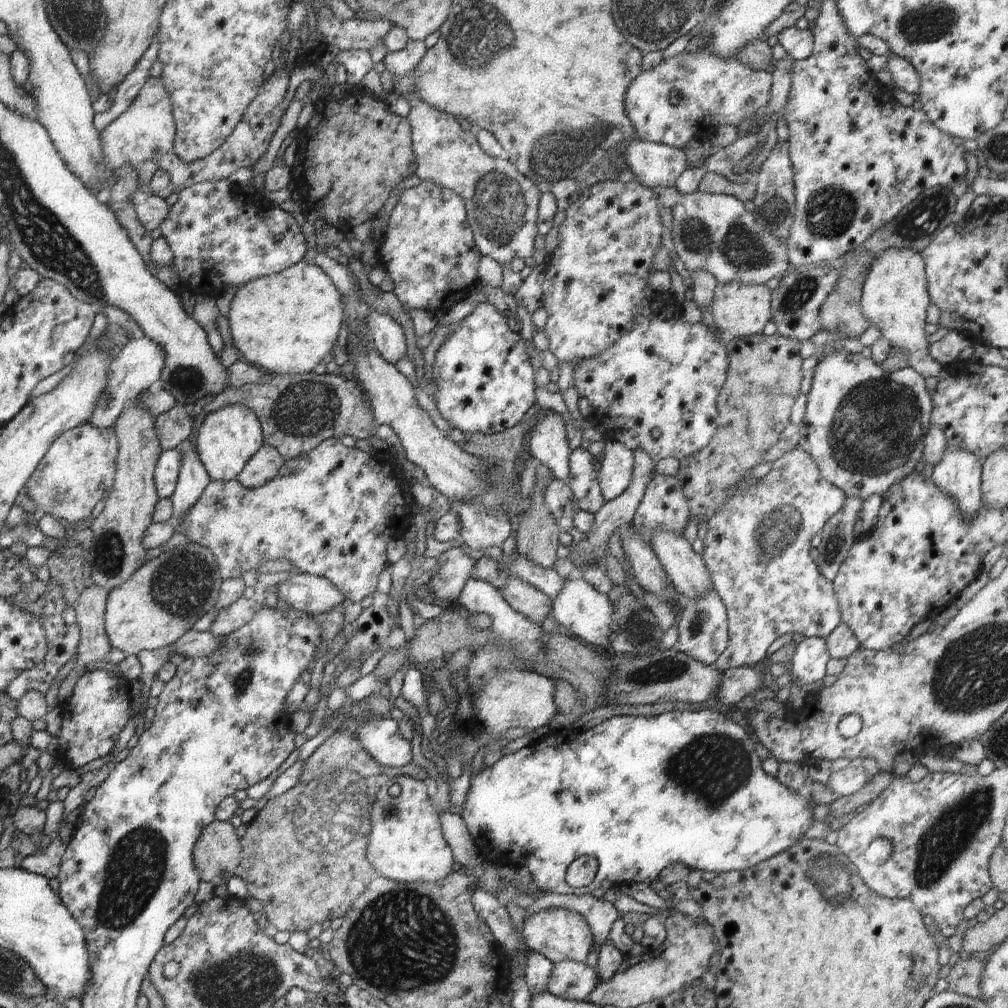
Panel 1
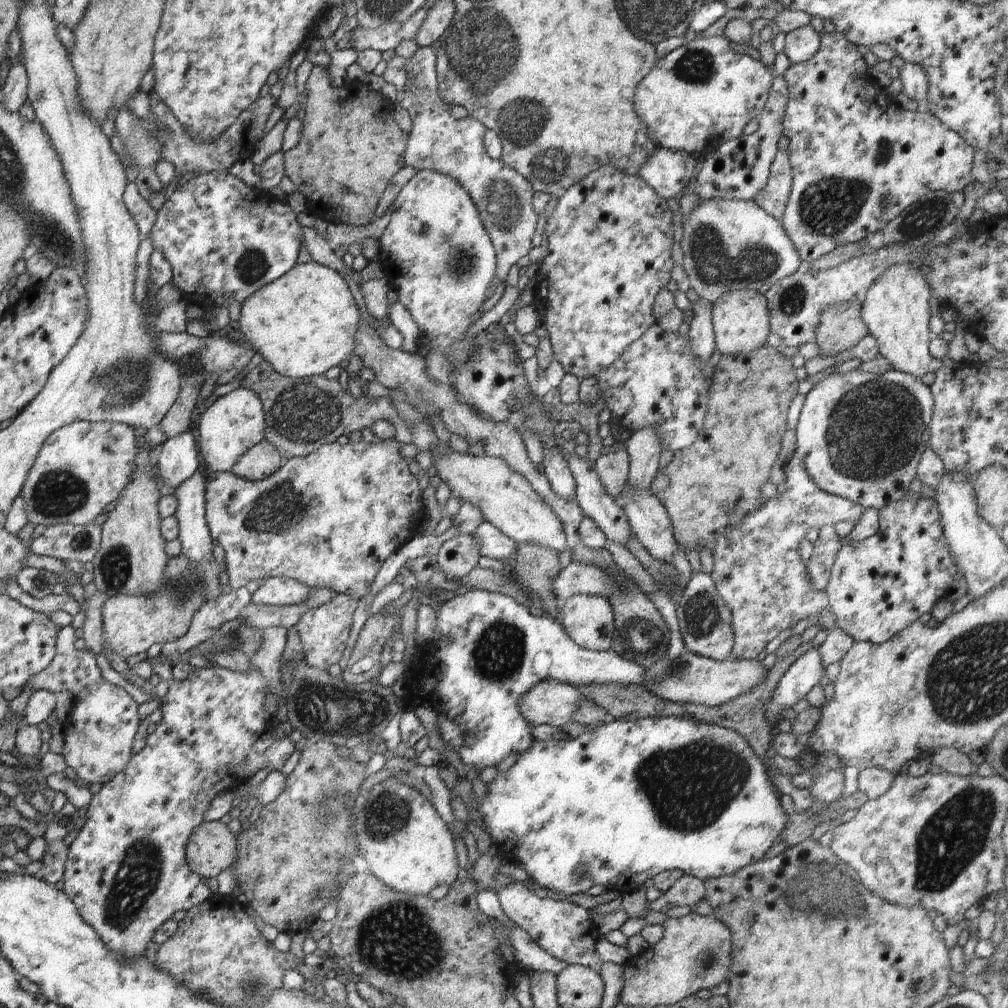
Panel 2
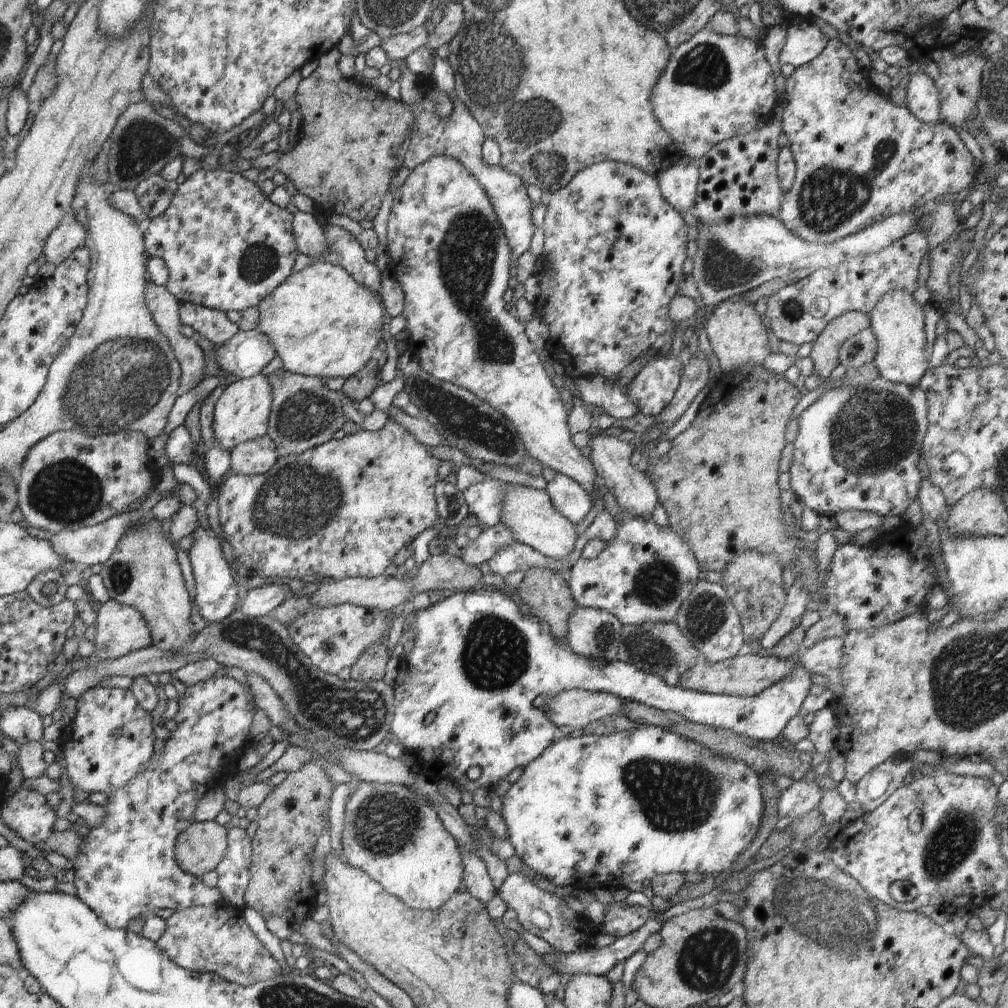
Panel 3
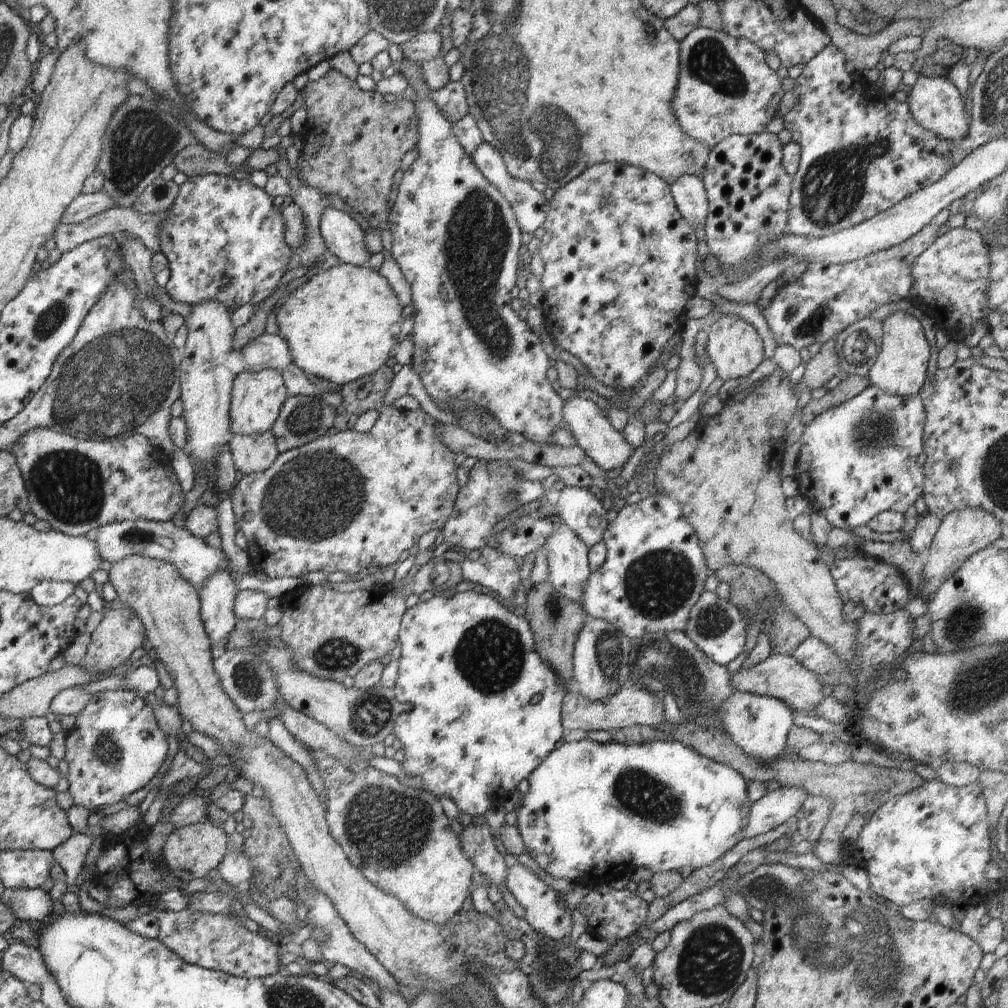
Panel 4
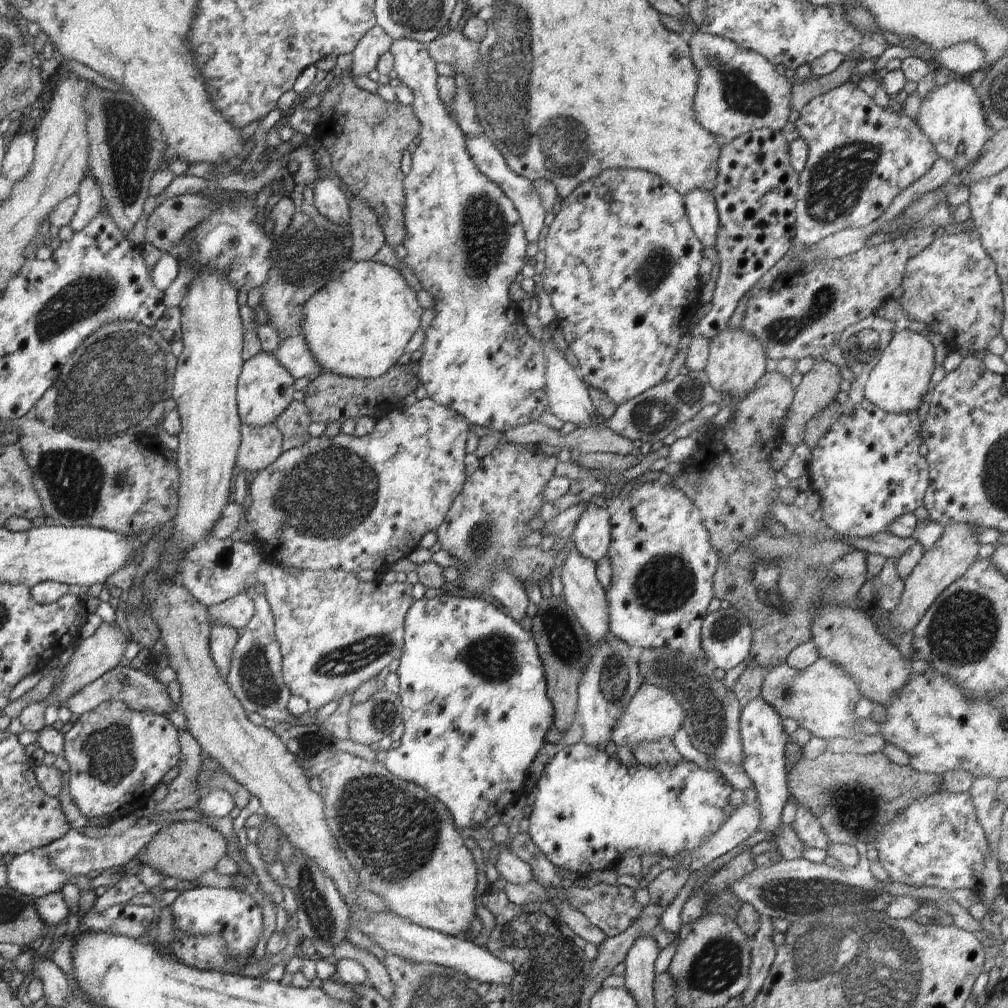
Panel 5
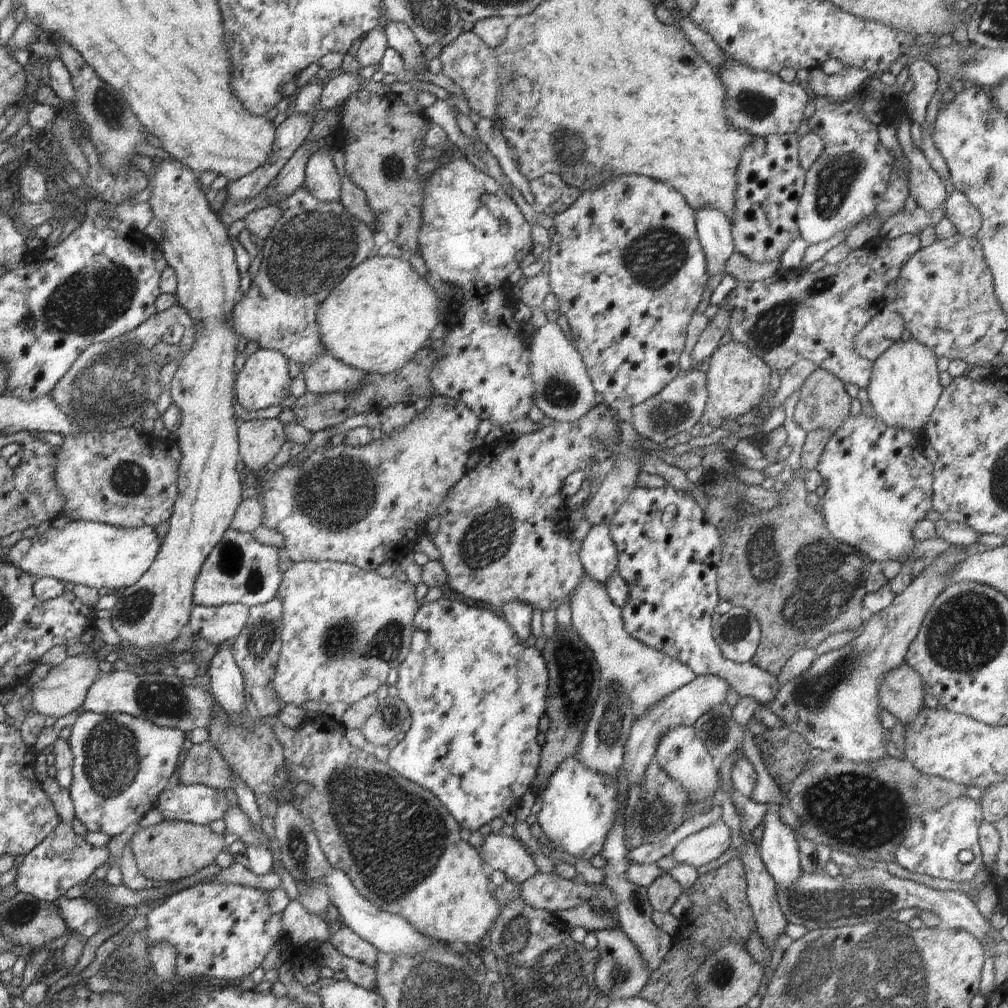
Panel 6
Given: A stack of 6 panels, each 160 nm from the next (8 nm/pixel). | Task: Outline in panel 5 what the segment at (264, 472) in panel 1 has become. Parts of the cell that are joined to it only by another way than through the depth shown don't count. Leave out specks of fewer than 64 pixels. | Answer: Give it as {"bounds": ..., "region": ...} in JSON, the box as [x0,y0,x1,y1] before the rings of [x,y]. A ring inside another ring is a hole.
{"bounds":[235,423,283,472],"region":[[[275,423],[263,427],[242,424],[241,443],[235,460],[237,471],[260,472],[283,453],[283,434]]]}

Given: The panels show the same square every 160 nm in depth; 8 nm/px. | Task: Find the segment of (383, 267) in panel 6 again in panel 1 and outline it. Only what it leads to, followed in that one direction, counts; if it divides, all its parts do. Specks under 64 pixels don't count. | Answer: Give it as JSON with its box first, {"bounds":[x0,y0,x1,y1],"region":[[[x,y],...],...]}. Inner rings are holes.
{"bounds":[227,260,345,375],"region":[[[303,260],[277,272],[276,274],[255,278],[254,280],[238,287],[238,290],[236,290],[230,304],[227,318],[230,336],[233,336],[233,345],[238,348],[238,352],[244,360],[256,365],[268,373],[271,373],[272,375],[310,373],[313,368],[322,361],[326,354],[332,353],[332,347],[338,338],[340,326],[342,326],[342,322],[345,320],[345,311],[342,309],[342,298],[343,296],[337,289],[337,286],[328,278],[328,275],[321,268],[318,268],[316,265],[306,263]]]}

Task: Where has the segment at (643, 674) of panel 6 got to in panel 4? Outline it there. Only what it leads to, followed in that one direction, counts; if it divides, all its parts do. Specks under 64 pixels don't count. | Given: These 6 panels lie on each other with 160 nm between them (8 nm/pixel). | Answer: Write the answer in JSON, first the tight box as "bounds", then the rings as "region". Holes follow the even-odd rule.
{"bounds":[540,523,591,604],"region":[[[560,523],[540,550],[546,552],[550,584],[566,598],[581,604],[583,588],[591,571],[586,544],[566,524]]]}

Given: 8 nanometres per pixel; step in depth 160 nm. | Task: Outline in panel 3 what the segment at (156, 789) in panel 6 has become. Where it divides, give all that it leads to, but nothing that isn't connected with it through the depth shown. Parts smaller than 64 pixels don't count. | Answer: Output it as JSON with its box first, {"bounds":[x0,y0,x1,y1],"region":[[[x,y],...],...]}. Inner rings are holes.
{"bounds":[62,687,154,796],"region":[[[92,687],[77,698],[76,717],[71,721],[72,738],[62,750],[66,774],[73,786],[73,794],[88,796],[93,792],[104,792],[110,796],[117,788],[123,787],[134,776],[144,770],[154,752],[154,732],[151,715],[146,712],[130,690],[118,687]]]}

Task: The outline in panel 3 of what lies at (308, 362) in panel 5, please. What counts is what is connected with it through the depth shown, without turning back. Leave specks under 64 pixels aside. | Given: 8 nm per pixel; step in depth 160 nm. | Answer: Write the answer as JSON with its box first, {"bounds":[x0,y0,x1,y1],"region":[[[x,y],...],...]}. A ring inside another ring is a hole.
{"bounds":[211,329,277,379],"region":[[[256,329],[238,331],[224,344],[214,345],[214,354],[211,359],[218,363],[220,371],[229,372],[241,379],[258,374],[277,355],[268,337]]]}

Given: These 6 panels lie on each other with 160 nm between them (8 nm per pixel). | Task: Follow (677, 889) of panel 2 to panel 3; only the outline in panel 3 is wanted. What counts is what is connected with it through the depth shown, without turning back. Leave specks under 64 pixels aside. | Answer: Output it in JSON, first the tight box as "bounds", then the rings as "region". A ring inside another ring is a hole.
{"bounds":[602,902,653,939],"region":[[[612,902],[602,920],[604,932],[615,939],[626,936],[639,929],[653,913],[642,905],[620,906],[621,902]]]}

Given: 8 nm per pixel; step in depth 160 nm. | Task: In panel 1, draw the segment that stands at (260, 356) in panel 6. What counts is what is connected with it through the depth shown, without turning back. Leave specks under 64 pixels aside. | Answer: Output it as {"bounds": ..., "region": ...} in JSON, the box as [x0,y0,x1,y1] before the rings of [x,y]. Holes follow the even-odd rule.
{"bounds":[195,405,265,481],"region":[[[228,405],[211,412],[198,425],[195,451],[212,481],[236,479],[252,455],[265,444],[258,417],[244,405]]]}

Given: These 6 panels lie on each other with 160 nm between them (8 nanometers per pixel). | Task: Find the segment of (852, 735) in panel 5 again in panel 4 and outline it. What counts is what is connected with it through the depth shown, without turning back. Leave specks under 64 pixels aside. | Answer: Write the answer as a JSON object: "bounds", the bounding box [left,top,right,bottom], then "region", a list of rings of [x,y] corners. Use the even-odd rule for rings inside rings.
{"bounds":[730,655,825,714],"region":[[[770,655],[766,660],[747,669],[742,666],[730,673],[730,686],[734,691],[760,696],[776,697],[783,700],[795,714],[807,714],[825,697],[822,694],[820,676],[804,668],[792,655]]]}

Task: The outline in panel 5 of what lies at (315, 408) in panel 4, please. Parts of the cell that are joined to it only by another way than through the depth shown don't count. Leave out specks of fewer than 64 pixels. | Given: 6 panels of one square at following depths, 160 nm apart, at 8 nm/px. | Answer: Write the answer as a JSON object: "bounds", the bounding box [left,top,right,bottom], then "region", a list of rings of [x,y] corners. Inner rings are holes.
{"bounds":[274,400,312,451],"region":[[[293,400],[274,423],[283,434],[283,451],[303,445],[310,438],[308,426],[312,420],[304,401]]]}

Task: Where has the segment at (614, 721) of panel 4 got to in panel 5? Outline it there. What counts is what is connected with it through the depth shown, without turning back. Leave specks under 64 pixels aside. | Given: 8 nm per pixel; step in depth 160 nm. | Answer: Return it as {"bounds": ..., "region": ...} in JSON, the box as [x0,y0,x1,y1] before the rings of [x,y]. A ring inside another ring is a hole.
{"bounds":[611,683,684,750],"region":[[[643,683],[628,701],[621,718],[614,723],[611,739],[616,746],[627,746],[630,750],[634,745],[644,741],[674,737],[674,733],[683,726],[684,709],[671,693],[651,684]]]}

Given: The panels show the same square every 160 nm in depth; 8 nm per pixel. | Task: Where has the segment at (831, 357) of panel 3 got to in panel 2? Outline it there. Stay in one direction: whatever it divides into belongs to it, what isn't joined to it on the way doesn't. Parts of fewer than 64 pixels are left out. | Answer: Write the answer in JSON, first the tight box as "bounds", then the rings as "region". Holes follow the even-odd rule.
{"bounds":[814,302,868,356],"region":[[[853,302],[836,303],[820,315],[814,341],[821,350],[821,356],[835,356],[855,347],[868,334],[860,305]]]}

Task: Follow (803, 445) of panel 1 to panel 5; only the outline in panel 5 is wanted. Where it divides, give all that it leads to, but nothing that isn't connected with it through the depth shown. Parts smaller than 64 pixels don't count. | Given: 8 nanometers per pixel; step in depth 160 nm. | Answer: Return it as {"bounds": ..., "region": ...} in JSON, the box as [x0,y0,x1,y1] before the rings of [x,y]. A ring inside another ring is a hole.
{"bounds":[807,398,930,537],"region":[[[865,398],[860,404],[853,405],[850,414],[836,416],[826,434],[811,448],[807,464],[810,492],[816,491],[821,495],[822,520],[843,537],[869,537],[888,531],[887,526],[894,519],[920,508],[930,484],[927,460],[918,451],[922,443],[921,424],[916,411],[892,414]]]}

